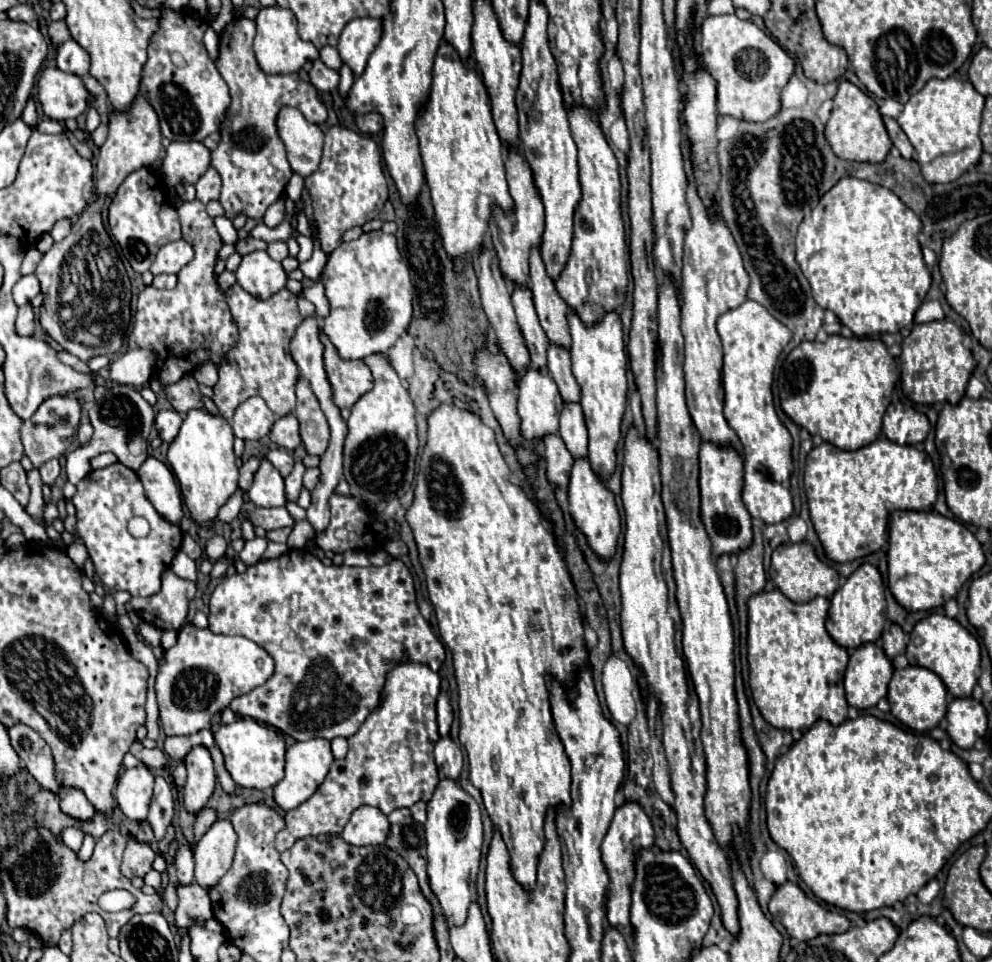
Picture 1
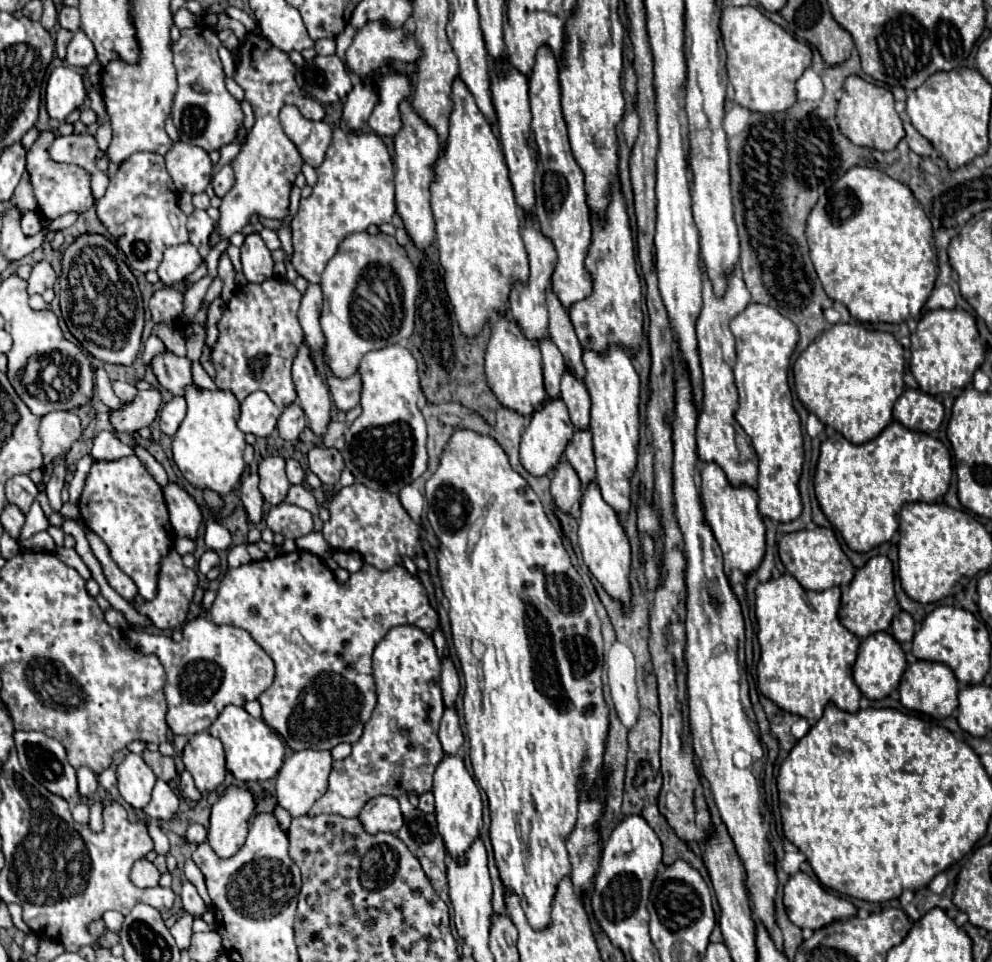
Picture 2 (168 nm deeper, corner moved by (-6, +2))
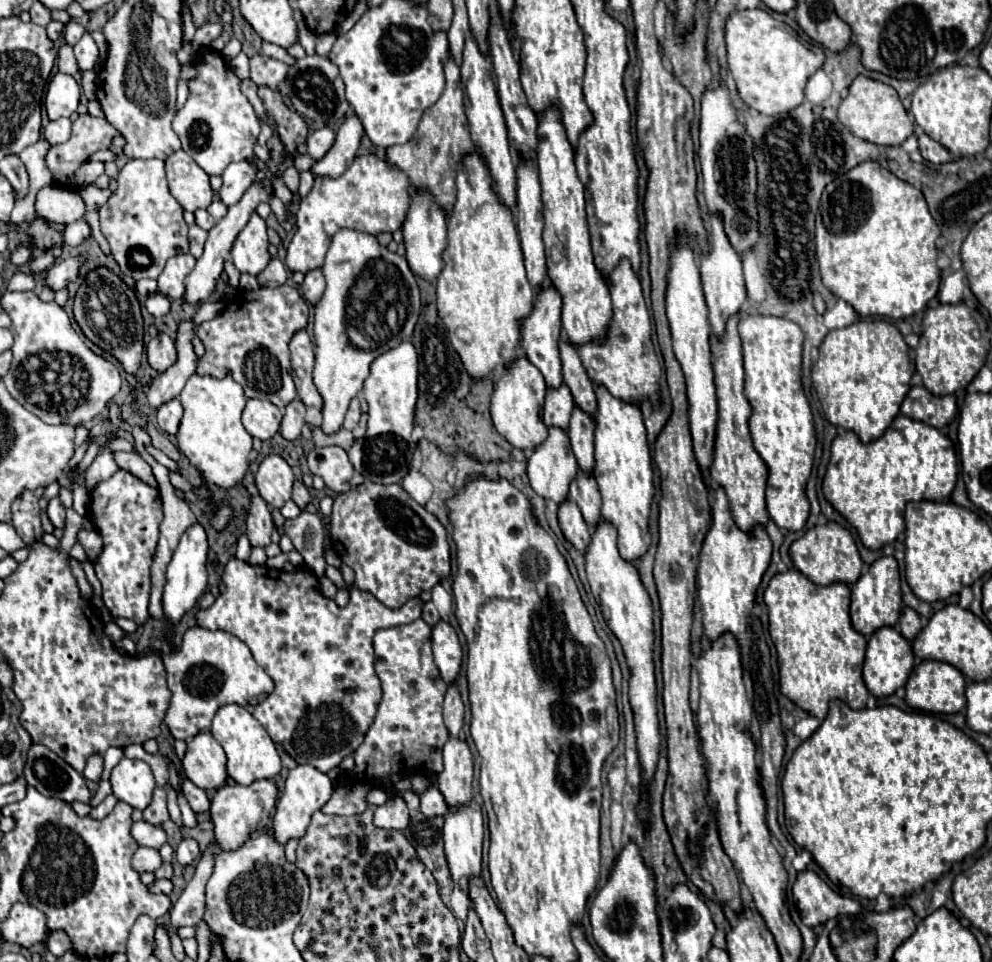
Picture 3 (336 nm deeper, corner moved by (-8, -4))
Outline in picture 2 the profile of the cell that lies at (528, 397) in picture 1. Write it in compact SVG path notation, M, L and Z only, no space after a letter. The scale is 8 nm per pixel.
M548 399L544 407L530 417L530 423L522 435L522 443L520 443L522 467L534 477L548 475L560 463L566 445L572 441L572 435L574 435L574 427L570 427L570 417L566 415L566 405L562 403L562 399Z

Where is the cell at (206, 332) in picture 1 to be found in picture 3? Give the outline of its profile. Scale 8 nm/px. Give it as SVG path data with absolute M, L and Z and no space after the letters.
M192 225L192 227L190 227L190 253L192 253L196 259L202 255L206 237L208 237L208 231L200 229L198 225Z

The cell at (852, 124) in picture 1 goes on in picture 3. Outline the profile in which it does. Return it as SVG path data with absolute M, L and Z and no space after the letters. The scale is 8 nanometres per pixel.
M858 75L852 81L850 93L838 109L838 121L846 125L856 137L874 145L902 145L912 135L912 121L908 119L898 93L890 85L868 79L864 75Z

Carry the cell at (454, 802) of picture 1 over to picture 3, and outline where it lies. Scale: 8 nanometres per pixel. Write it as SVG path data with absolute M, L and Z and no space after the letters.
M450 737L444 745L444 769L436 787L450 809L472 805L472 753L462 739Z

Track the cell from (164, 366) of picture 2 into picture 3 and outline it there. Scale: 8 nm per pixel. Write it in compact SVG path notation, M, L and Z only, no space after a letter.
M164 333L154 337L148 343L146 351L148 351L148 363L150 363L150 367L156 369L158 373L164 373L164 369L168 369L168 367L172 367L176 363L176 345Z

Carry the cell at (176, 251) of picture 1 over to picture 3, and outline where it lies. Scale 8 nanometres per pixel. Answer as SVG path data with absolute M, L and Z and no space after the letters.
M190 253L172 257L166 263L162 275L158 277L158 291L162 295L166 295L168 299L180 299L184 295L184 289L186 289L184 279L194 269L194 263L196 263L196 259Z

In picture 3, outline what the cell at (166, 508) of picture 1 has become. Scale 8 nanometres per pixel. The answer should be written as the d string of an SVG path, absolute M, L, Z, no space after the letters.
M194 523L190 525L186 531L184 531L184 537L180 539L178 543L178 549L168 565L168 571L166 571L166 577L168 577L168 583L164 587L164 599L162 599L162 605L164 605L164 613L166 617L170 619L170 623L178 623L180 617L190 611L198 597L206 591L206 585L208 585L208 577L206 577L206 551L208 551L208 541L206 541L206 531L200 523Z

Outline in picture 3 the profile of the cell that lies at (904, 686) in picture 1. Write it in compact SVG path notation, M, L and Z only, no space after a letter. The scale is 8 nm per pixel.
M922 661L910 675L906 683L906 703L912 709L920 709L926 713L958 713L966 705L964 697L966 677L952 665L942 661Z

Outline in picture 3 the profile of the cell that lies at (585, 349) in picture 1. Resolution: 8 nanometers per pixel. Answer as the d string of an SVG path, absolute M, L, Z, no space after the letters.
M596 385L598 409L596 409L596 439L594 439L594 479L602 495L602 517L618 529L618 551L624 559L636 561L650 545L648 515L654 495L652 485L652 461L646 441L646 427L642 411L636 403L612 397L604 385Z

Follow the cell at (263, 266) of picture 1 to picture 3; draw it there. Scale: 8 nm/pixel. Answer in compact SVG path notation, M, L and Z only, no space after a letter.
M252 215L246 227L240 231L240 235L234 241L232 263L240 273L258 275L266 269L270 259L272 257L268 253L266 223L258 215Z

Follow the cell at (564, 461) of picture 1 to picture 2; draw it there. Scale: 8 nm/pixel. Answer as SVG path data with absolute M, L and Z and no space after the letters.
M560 463L552 471L552 485L550 485L552 497L556 507L578 519L580 517L580 501L582 501L582 485L576 475L576 471L570 467L570 463Z

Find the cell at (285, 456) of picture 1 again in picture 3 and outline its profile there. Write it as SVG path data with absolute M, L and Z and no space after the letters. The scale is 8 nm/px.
M294 481L294 493L292 493L292 501L300 507L300 509L304 509L306 507L306 503L310 501L310 495L308 495L308 489L304 487L304 483L302 481Z

